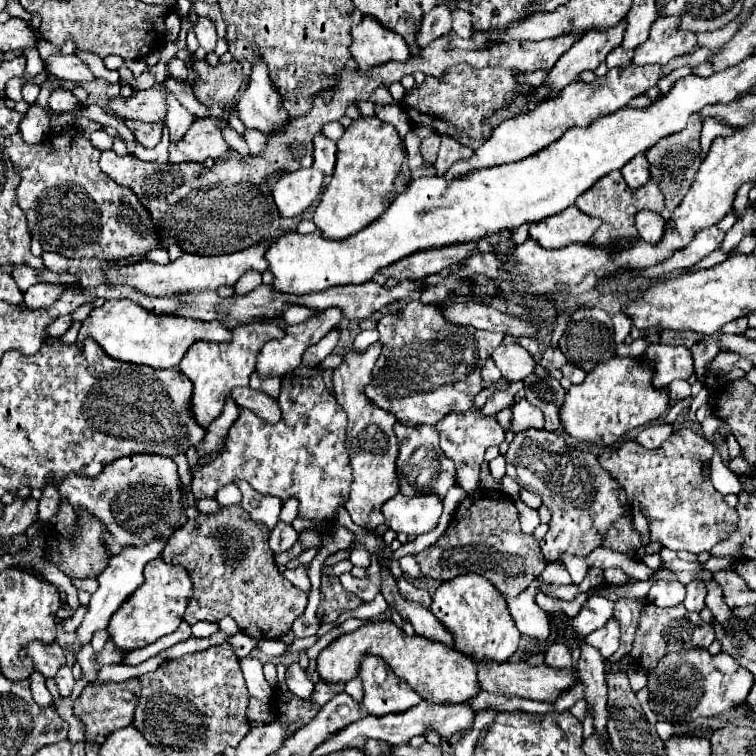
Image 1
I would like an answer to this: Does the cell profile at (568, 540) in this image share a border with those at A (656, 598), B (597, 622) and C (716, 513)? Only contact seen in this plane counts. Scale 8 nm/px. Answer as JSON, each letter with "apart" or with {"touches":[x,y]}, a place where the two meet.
{"A":"apart","B":"apart","C":{"touches":[613,478]}}

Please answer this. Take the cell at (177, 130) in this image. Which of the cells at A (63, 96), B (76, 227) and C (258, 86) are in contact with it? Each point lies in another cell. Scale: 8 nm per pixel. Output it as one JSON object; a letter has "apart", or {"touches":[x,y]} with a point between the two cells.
{"A":"apart","B":"apart","C":"apart"}

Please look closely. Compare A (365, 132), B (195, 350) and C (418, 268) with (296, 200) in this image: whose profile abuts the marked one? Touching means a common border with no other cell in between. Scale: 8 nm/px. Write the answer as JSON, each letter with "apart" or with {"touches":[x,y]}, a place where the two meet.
{"A":{"touches":[322,190]},"B":"apart","C":"apart"}

